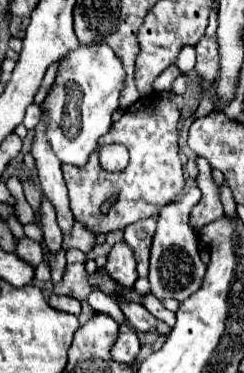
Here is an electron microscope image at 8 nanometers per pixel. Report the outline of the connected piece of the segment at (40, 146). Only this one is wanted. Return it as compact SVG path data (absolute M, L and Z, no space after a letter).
M40 122L36 126L32 156L38 166L38 182L42 186L42 192L54 204L56 216L58 216L58 226L60 226L62 234L68 236L72 232L74 216L70 210L70 202L68 202L70 198L68 198L66 182L64 182L64 176L60 170L60 160L52 154L52 148L48 146L48 142L44 138L44 122Z

